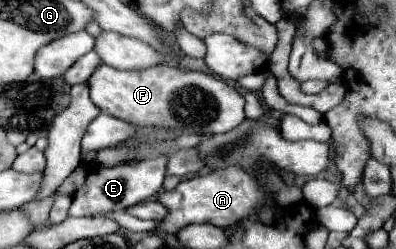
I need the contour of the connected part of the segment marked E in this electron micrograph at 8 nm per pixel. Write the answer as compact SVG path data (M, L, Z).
M160 155L160 157L152 157L152 159L142 159L136 163L128 161L128 163L120 163L114 167L94 169L94 173L90 173L86 177L80 191L74 193L70 215L72 217L90 217L90 215L104 213L104 211L118 211L118 209L126 209L130 205L136 205L136 203L142 203L142 201L154 197L162 189L162 181L166 177L166 165L168 165L168 157Z

